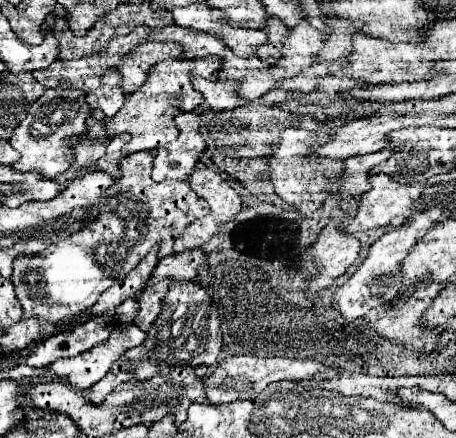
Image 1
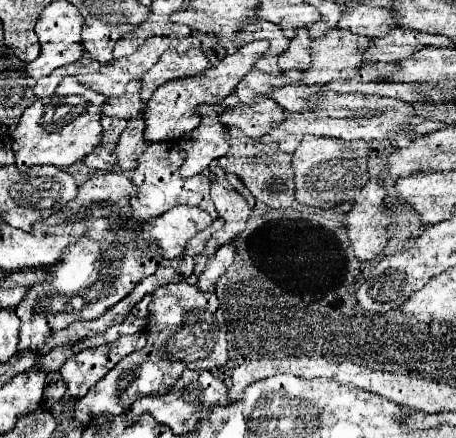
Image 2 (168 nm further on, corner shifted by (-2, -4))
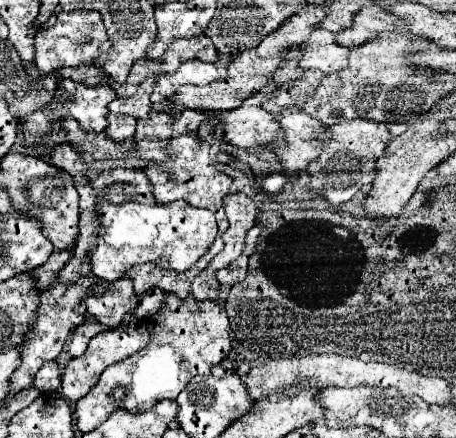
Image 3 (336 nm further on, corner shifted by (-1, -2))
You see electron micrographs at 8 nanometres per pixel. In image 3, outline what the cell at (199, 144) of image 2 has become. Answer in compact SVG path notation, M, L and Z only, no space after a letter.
M256 92L252 94L250 98L242 100L242 104L234 110L228 110L228 112L218 112L218 114L210 114L208 120L198 128L198 140L206 142L210 136L214 136L216 130L220 130L224 134L224 140L232 146L240 146L240 148L256 148L256 146L262 146L262 144L270 144L270 140L280 140L282 136L278 136L278 124L274 124L274 118L272 114L268 114L266 110L260 108L260 102L266 100L266 98L272 98L270 92Z

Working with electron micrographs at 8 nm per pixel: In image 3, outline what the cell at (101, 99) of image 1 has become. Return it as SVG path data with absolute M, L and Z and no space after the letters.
M136 92L134 96L128 98L116 98L108 104L110 112L120 112L120 114L128 114L132 118L146 118L150 112L150 98L148 94L140 94Z

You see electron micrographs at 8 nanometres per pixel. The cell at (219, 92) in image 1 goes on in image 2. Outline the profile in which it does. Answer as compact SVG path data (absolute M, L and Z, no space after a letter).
M257 98L255 104L235 104L221 114L221 122L243 130L249 138L261 140L271 128L285 120L285 110L271 98Z

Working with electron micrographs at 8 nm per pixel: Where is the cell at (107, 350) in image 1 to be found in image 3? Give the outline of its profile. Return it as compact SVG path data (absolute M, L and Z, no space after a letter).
M136 320L130 322L130 328L126 330L110 330L110 332L102 332L98 336L94 336L86 348L86 352L80 356L80 358L74 358L68 362L64 374L62 374L62 396L72 400L72 402L78 402L80 398L84 398L90 388L98 382L100 374L104 372L106 366L112 366L120 360L124 360L126 356L138 352L142 346L148 344L148 330L144 326L140 326Z

